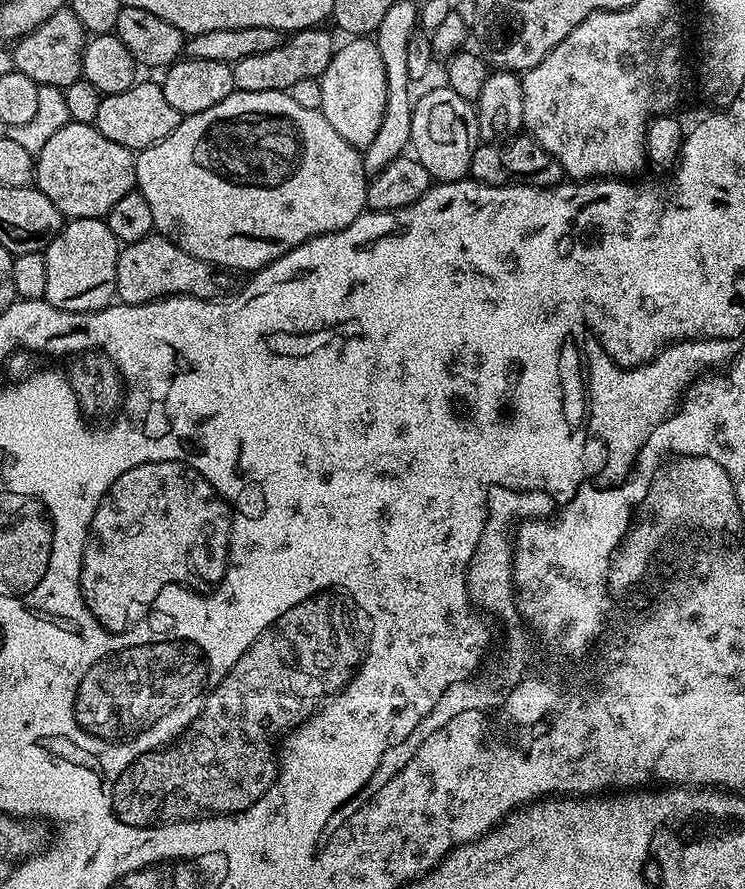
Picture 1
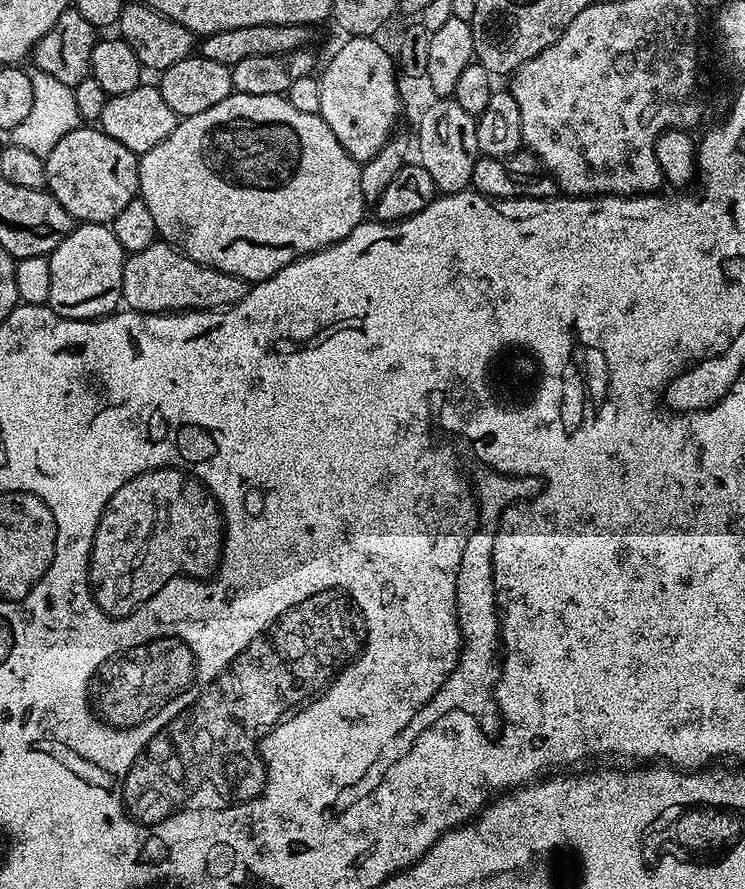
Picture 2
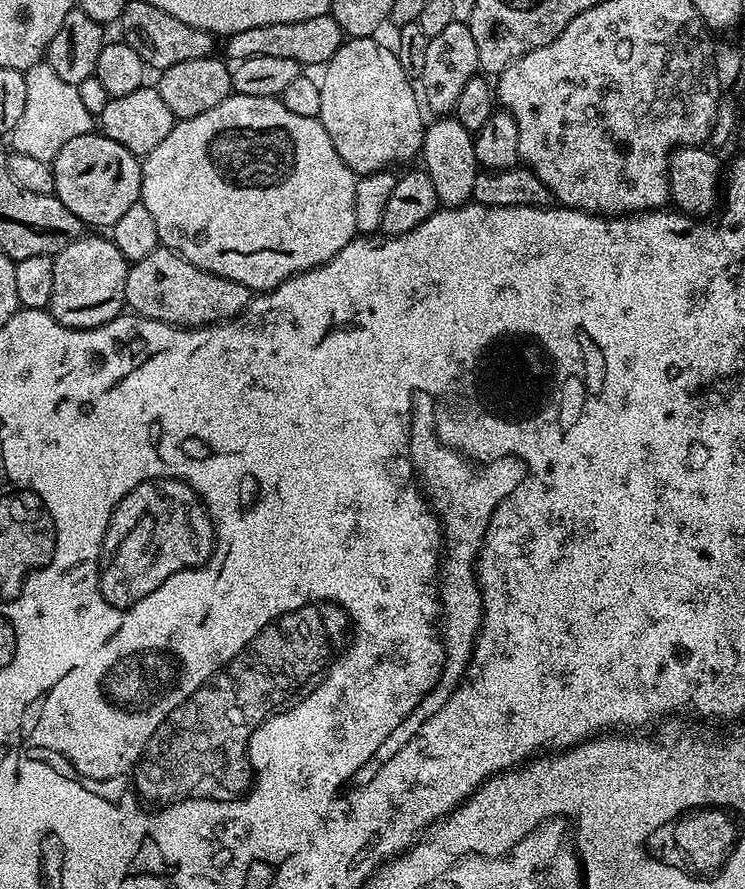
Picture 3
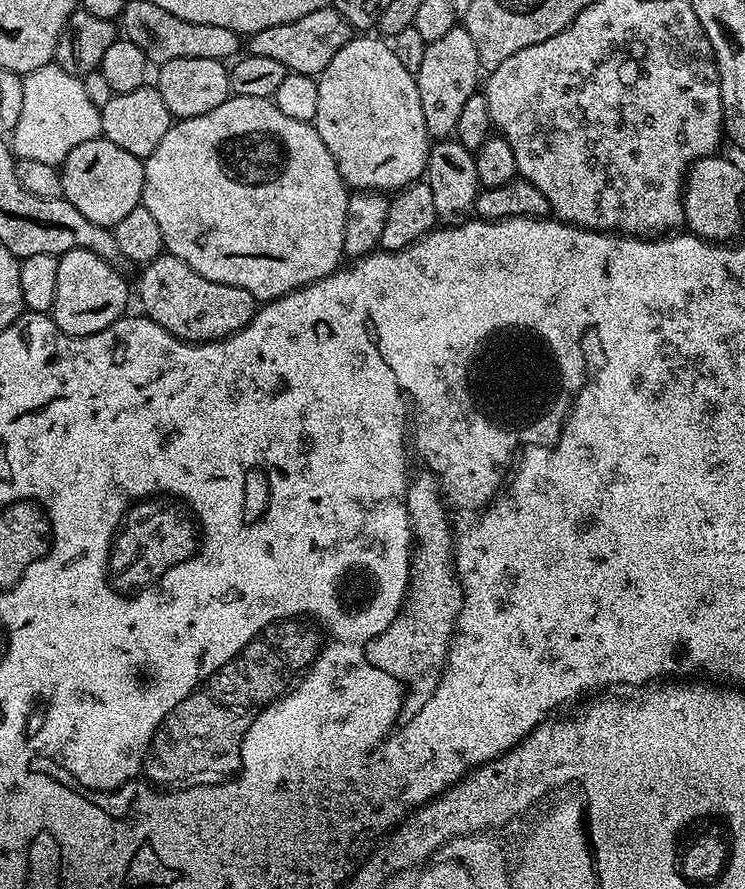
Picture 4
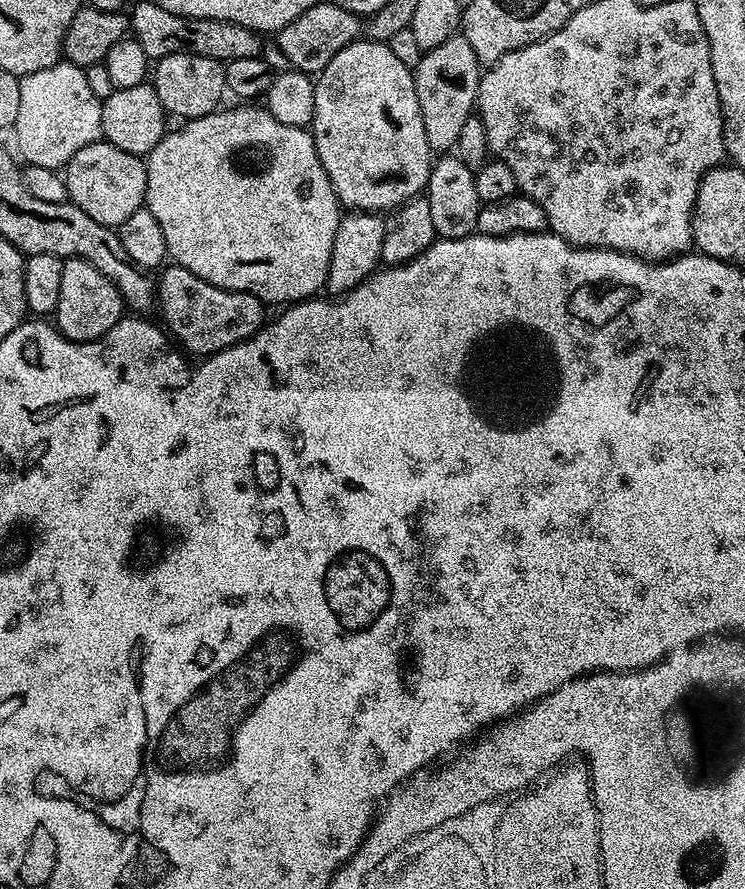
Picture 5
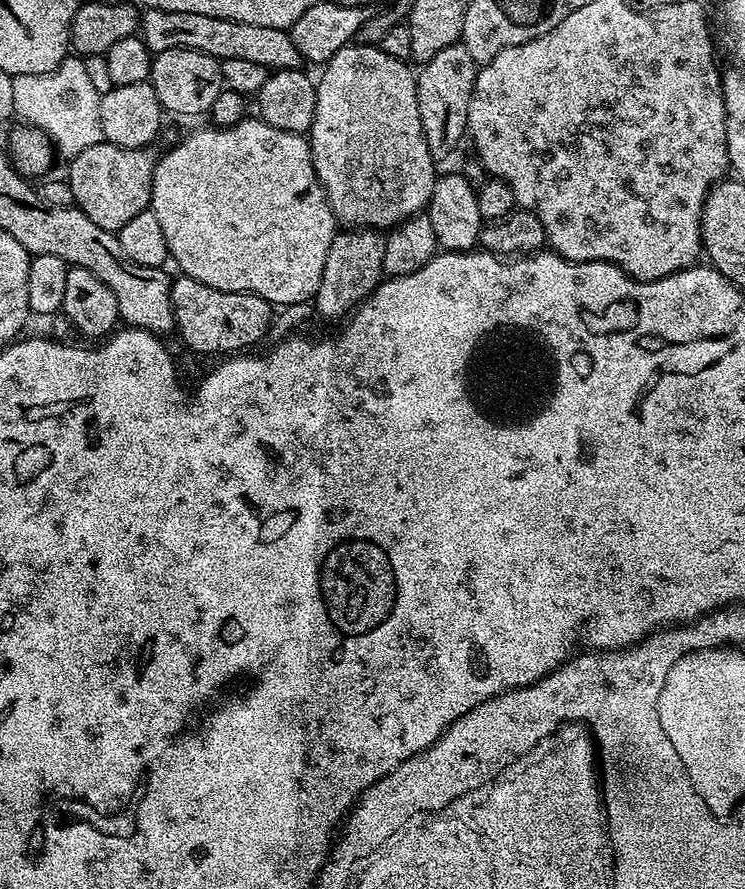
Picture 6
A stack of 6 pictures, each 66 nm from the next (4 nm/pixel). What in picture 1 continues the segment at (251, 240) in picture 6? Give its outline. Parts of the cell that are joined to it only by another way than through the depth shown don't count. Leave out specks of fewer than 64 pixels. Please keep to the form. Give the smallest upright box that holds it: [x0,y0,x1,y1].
[136,91,369,274]

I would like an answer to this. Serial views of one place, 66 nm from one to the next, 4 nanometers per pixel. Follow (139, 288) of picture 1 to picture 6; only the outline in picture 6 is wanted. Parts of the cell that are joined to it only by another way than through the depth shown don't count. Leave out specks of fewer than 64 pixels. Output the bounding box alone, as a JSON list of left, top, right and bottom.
[170,274,273,356]

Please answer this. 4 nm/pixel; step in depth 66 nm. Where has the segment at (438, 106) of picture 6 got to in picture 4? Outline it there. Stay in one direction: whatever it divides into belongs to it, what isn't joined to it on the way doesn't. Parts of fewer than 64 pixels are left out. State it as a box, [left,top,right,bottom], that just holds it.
[414,26,482,137]

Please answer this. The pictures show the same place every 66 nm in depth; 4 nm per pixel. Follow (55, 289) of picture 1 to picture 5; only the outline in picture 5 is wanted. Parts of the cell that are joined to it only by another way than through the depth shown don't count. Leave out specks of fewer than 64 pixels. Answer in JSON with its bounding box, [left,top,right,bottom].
[54,256,125,344]

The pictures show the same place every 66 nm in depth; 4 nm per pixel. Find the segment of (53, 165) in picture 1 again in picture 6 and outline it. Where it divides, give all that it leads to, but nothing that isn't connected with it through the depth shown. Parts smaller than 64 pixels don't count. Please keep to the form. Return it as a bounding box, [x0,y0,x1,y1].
[66,142,158,233]

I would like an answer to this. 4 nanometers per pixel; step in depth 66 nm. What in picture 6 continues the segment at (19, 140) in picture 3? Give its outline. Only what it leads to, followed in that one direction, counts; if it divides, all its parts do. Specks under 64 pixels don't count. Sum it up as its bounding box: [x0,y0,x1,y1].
[12,54,105,162]

